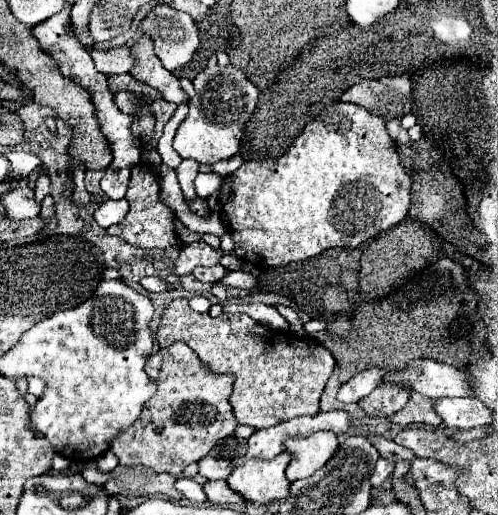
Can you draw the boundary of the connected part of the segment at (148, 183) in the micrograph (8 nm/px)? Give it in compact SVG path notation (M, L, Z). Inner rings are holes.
M144 163L136 165L132 169L130 185L126 191L130 211L118 225L108 227L106 231L110 235L122 237L130 245L138 245L138 247L146 247L146 249L164 249L164 247L174 245L176 233L174 233L174 225L172 225L172 211L170 211L170 207L166 207L164 203L158 201L158 193L160 193L160 189L158 189L158 183L154 177L154 167L144 165Z

